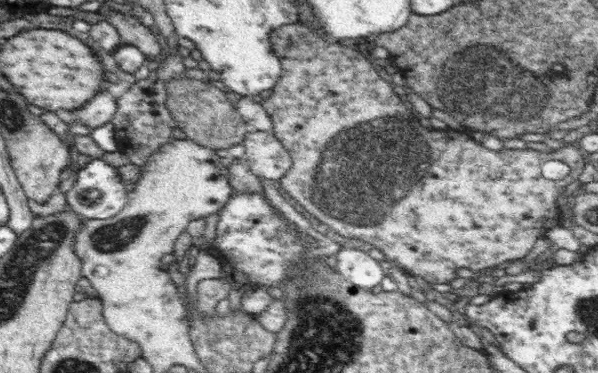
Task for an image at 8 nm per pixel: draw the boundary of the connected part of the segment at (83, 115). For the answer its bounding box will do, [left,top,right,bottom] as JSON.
[60,93,118,129]

